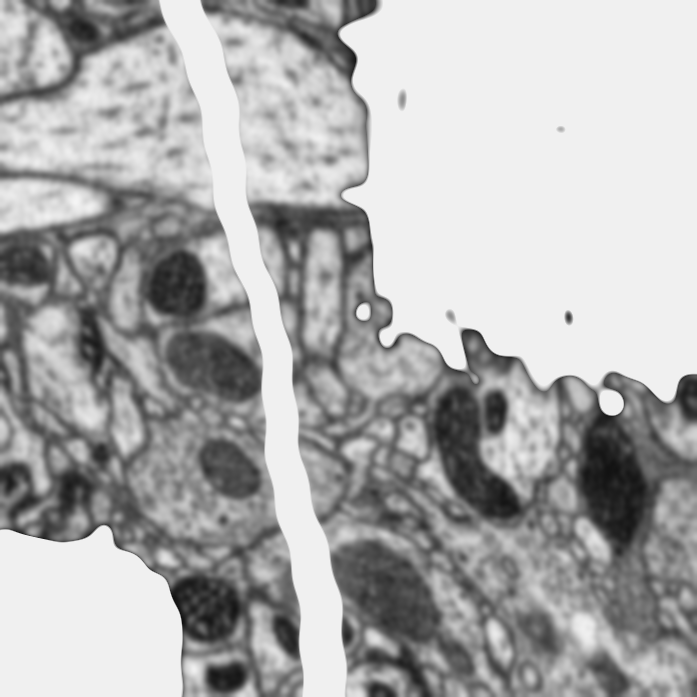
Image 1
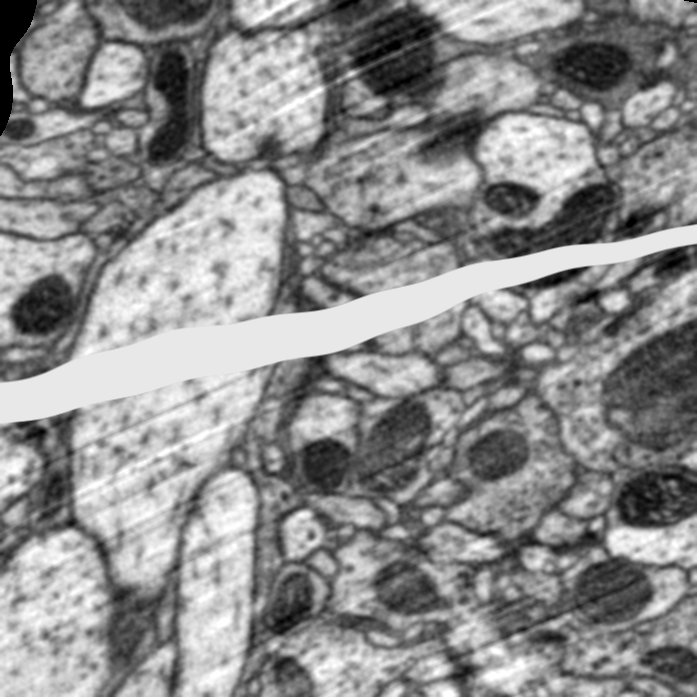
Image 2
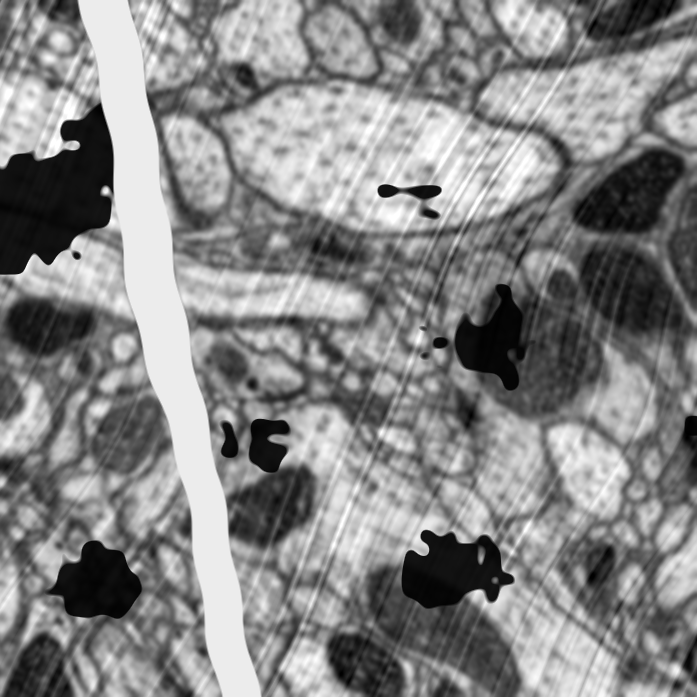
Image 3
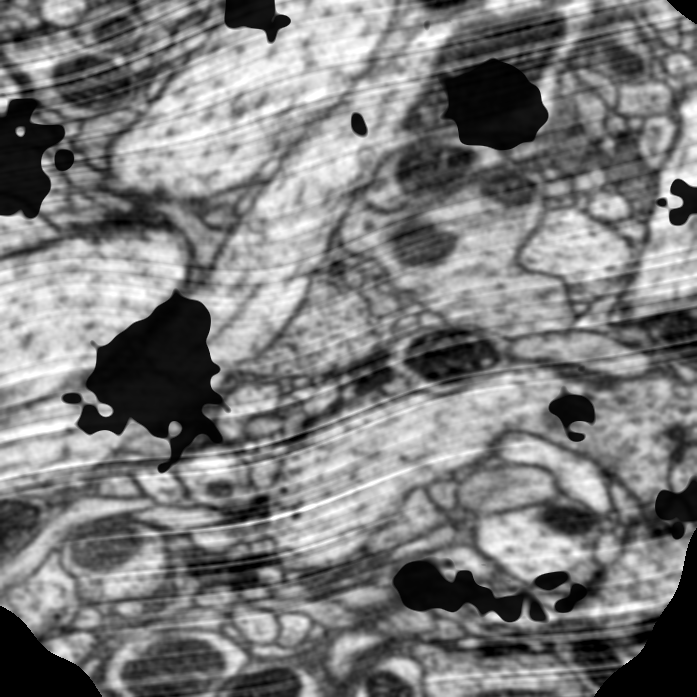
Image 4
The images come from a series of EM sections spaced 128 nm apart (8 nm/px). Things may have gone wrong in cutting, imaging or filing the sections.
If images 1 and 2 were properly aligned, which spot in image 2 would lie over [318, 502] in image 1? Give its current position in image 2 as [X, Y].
[557, 411]

